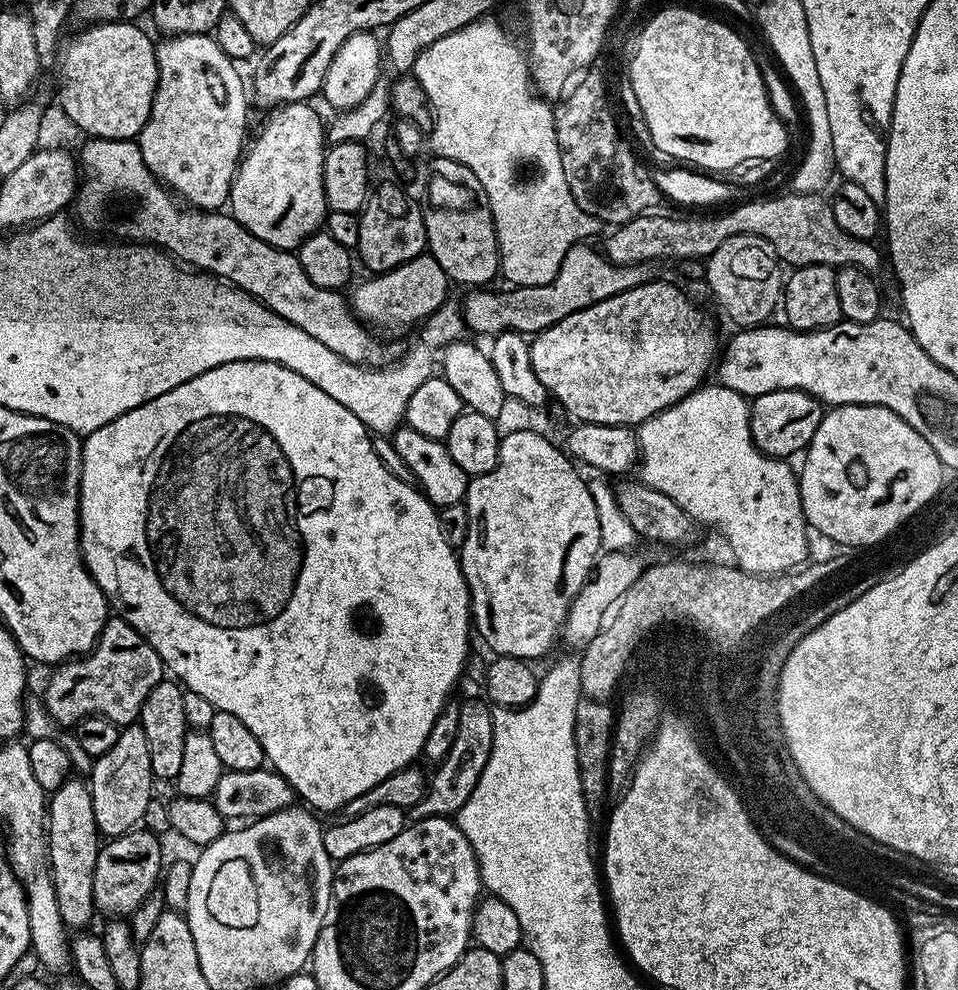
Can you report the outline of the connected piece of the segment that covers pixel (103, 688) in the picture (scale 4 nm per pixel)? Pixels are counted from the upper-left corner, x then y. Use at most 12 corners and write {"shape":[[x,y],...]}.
{"shape":[[109,617],[89,653],[57,664],[42,703],[60,726],[135,725],[166,676]]}

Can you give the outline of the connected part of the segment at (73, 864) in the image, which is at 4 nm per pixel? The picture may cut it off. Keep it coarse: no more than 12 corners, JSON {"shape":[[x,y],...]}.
{"shape":[[70,778],[47,801],[48,866],[65,929],[97,915],[102,837],[92,789]]}

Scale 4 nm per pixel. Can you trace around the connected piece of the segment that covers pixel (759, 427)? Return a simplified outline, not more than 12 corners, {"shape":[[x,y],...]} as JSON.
{"shape":[[802,390],[750,404],[752,441],[777,458],[803,453],[826,408]]}

